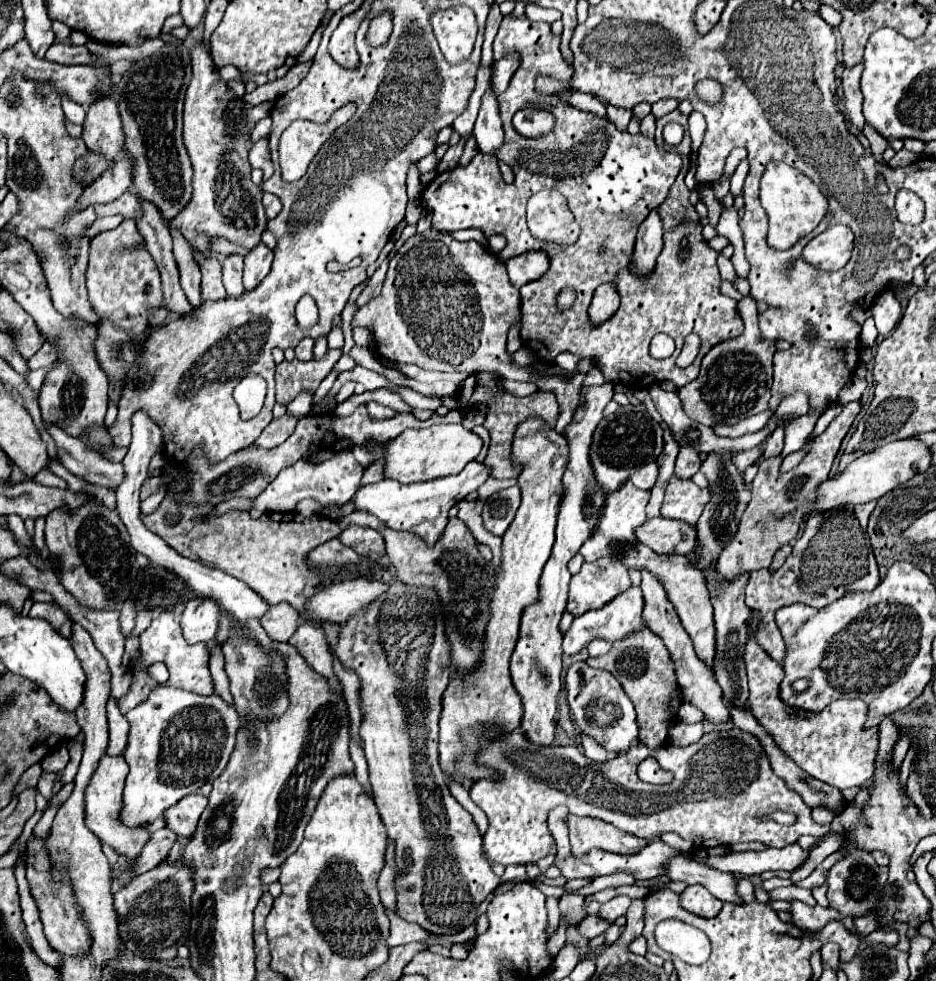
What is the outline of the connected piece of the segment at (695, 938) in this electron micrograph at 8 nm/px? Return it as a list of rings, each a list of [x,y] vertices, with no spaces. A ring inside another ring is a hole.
[[[664,920],[654,930],[656,944],[686,964],[702,964],[710,956],[708,936],[680,920]]]

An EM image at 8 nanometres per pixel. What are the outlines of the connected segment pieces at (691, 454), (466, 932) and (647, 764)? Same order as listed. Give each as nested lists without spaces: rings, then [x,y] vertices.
[[[682,446],[682,448],[680,448],[680,454],[678,454],[678,460],[676,460],[676,476],[692,478],[698,470],[700,470],[698,452],[696,452],[694,448]]]
[[[476,920],[472,925],[464,928],[462,932],[459,932],[454,935],[442,935],[439,937],[443,938],[443,940],[449,940],[454,943],[462,943],[462,944],[468,943],[477,935],[475,927],[476,927]]]
[[[652,757],[639,764],[637,774],[642,781],[651,784],[668,784],[673,780],[673,774],[662,770],[656,759]]]

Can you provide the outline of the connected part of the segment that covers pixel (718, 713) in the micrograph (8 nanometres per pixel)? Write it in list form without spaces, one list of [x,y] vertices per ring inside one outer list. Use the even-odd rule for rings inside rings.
[[[642,570],[642,592],[646,598],[646,608],[644,608],[644,618],[646,618],[646,626],[658,634],[662,638],[662,642],[666,644],[670,658],[674,658],[674,668],[676,668],[676,678],[678,678],[678,686],[684,692],[684,698],[694,704],[696,708],[700,708],[704,712],[704,716],[714,722],[714,724],[722,724],[730,720],[730,710],[722,700],[722,690],[718,686],[718,682],[714,680],[714,674],[710,674],[710,668],[696,656],[694,646],[690,642],[690,636],[686,634],[686,630],[682,628],[682,622],[674,610],[674,606],[666,600],[664,588],[662,584],[646,570]]]

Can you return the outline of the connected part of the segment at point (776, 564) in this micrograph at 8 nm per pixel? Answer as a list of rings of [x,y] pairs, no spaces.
[[[786,544],[786,546],[782,546],[776,554],[774,554],[774,560],[772,560],[772,564],[770,564],[770,572],[774,572],[774,570],[778,570],[784,562],[786,562],[786,558],[788,558],[788,554],[790,554],[790,550],[792,550],[792,546],[790,544]]]

